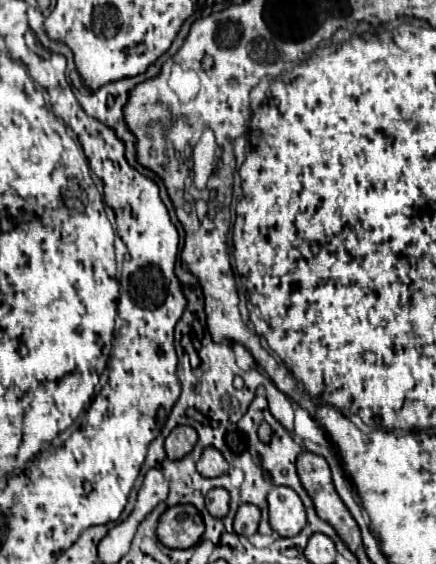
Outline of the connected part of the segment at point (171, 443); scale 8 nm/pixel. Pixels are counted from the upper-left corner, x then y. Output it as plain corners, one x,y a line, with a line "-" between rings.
176,426
170,436
166,438
166,454
170,460
180,460
188,452
192,452
194,444
198,440
198,434
192,426

